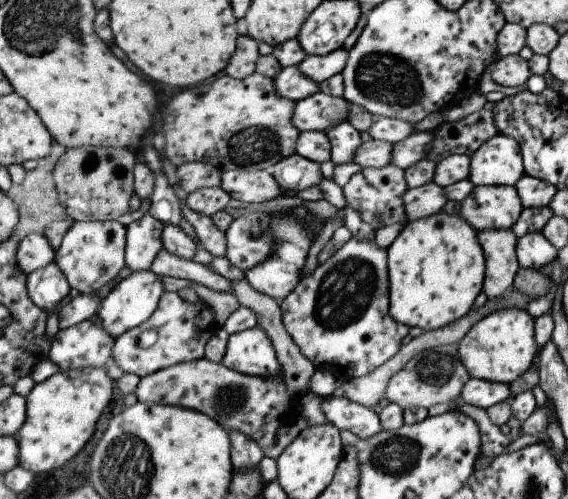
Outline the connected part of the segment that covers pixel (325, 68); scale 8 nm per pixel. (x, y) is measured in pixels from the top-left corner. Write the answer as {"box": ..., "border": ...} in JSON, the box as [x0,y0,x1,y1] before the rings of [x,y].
{"box":[296,47,348,84],"border":[[[341,47],[322,56],[306,54],[305,59],[296,66],[305,77],[320,84],[328,77],[340,73],[346,64],[347,58],[348,51]]]}

